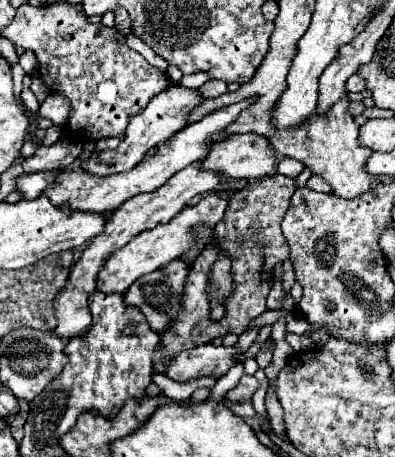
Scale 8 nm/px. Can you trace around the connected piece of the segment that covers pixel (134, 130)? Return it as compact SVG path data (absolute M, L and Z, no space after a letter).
M171 86L163 94L157 94L141 114L131 118L121 144L115 150L95 150L91 154L91 158L83 162L83 170L87 174L99 176L99 178L119 174L119 172L129 172L131 168L135 168L147 156L147 152L151 148L155 148L157 144L165 144L173 134L177 134L187 124L187 114L195 106L199 106L201 100L203 98L199 96L197 90L189 90L189 88L183 88L183 86Z

